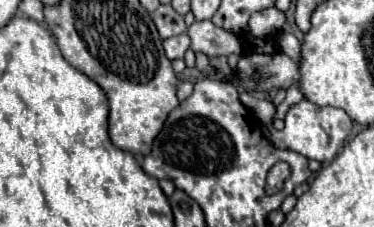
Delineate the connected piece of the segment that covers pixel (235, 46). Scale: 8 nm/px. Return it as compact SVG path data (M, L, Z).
M210 20L194 22L188 26L186 34L190 36L190 48L206 56L228 56L244 52L240 36L214 26Z

